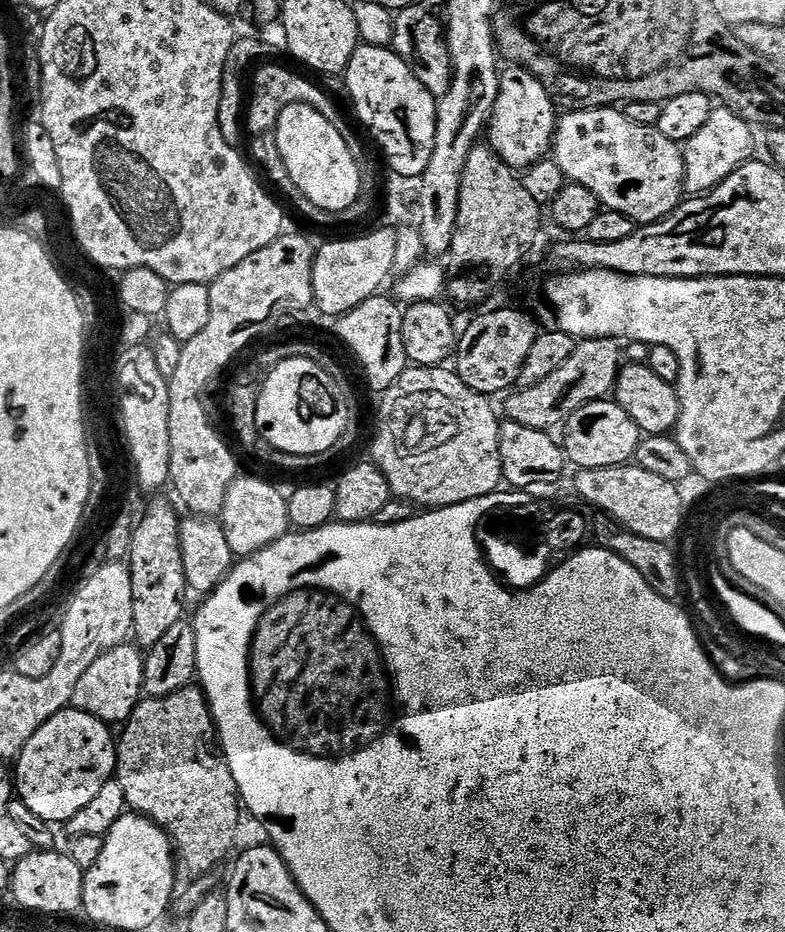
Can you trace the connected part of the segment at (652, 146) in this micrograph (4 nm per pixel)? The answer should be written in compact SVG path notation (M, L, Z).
M619 107L576 108L556 121L556 135L552 138L551 159L562 170L565 181L586 186L590 194L600 199L607 211L626 214L633 225L657 224L682 203L684 192L684 155L679 143L659 132L651 123L639 124L620 113Z

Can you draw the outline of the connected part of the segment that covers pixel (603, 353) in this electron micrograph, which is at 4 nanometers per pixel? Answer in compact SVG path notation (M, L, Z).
M580 340L576 345L576 349L570 358L566 358L566 362L562 362L562 366L558 366L558 370L554 370L554 374L550 374L550 378L538 382L538 386L530 386L529 388L516 388L509 391L503 397L504 412L503 415L509 420L518 422L522 426L530 426L534 430L556 430L563 425L570 414L574 414L574 410L578 410L582 406L586 406L595 400L605 399L613 391L616 384L616 376L622 367L621 345L615 340Z

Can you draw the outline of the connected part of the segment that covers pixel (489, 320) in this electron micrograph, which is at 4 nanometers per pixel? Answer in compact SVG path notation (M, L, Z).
M500 308L497 312L478 317L465 332L463 329L459 333L454 349L454 371L466 386L470 386L470 390L480 396L496 398L515 385L522 362L526 362L526 354L530 354L530 346L534 346L538 335L537 321L528 316L512 308Z

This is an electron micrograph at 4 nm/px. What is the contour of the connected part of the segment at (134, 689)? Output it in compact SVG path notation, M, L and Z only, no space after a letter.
M132 642L106 650L106 654L97 658L90 670L82 674L78 686L74 686L71 707L103 720L109 726L123 725L144 696L144 657L145 653Z

